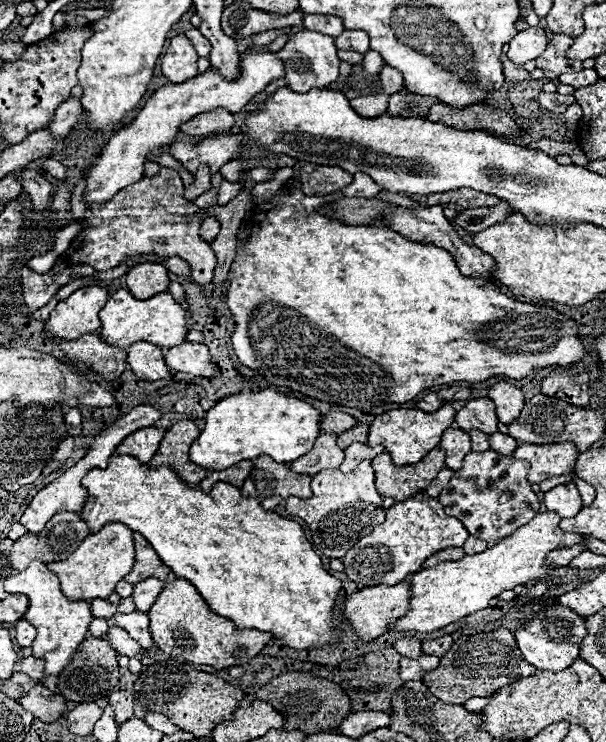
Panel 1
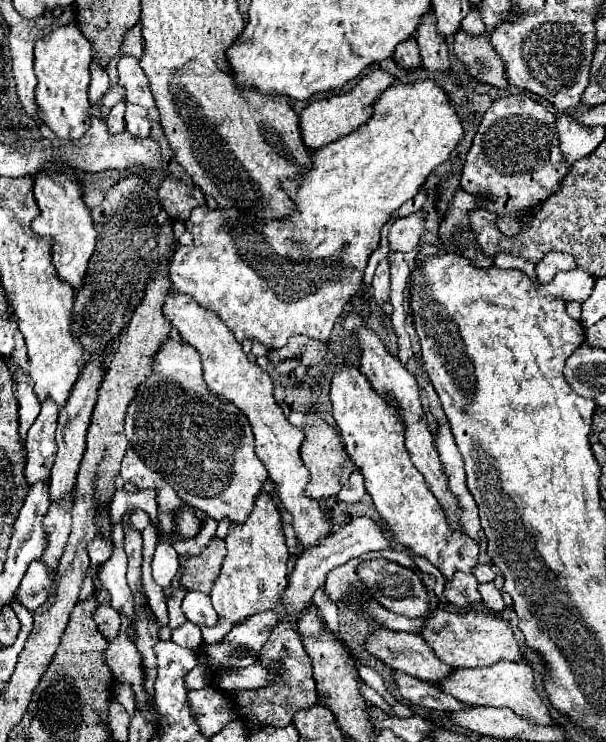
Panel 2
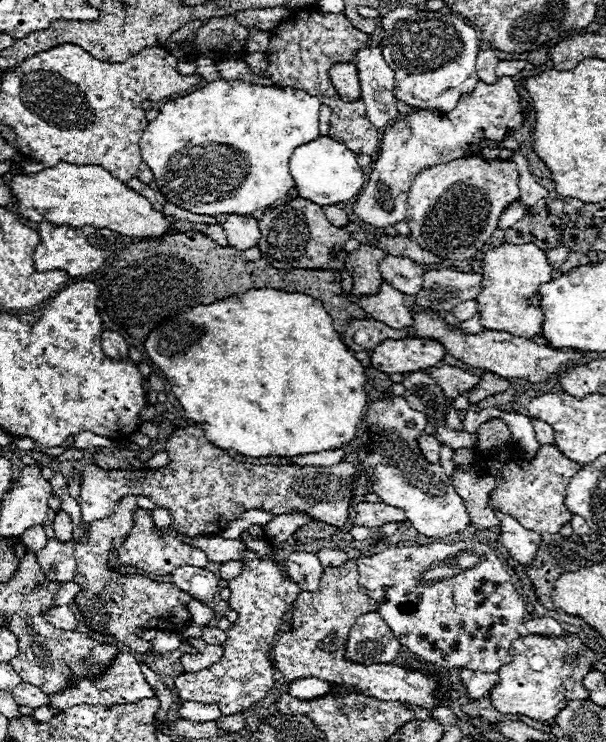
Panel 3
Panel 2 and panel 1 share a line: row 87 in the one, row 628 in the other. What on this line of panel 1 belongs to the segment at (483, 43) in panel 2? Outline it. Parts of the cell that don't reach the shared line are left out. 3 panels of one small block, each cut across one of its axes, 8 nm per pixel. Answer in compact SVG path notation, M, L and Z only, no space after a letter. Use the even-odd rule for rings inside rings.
M496 628L490 632L478 632L458 638L440 660L440 666L432 672L426 672L422 682L442 702L464 704L468 698L492 696L496 690L510 686L516 680L534 676L538 672L540 672L538 668L530 666L524 660L522 652L516 646L514 634L508 628Z

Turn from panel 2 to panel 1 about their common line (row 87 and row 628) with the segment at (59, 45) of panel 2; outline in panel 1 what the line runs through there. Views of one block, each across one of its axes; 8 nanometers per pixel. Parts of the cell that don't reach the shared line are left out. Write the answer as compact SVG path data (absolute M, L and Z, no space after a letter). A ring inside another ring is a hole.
M34 560L26 570L16 572L4 580L4 590L8 594L24 594L30 598L30 606L24 615L32 626L36 626L38 634L32 644L34 656L44 660L44 674L46 676L58 676L66 664L70 664L70 658L74 658L74 652L78 650L78 644L88 634L88 626L92 622L90 604L84 600L68 600L60 590L60 580L56 574L52 574L44 562Z

